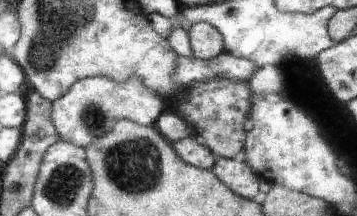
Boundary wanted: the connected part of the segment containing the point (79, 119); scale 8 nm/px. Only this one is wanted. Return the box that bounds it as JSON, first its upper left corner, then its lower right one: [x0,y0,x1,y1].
[51,76,162,149]

